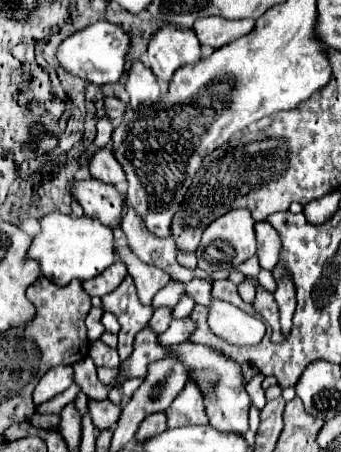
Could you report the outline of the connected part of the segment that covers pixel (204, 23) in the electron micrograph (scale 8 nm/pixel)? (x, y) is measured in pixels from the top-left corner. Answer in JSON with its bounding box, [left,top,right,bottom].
[193,17,253,49]

